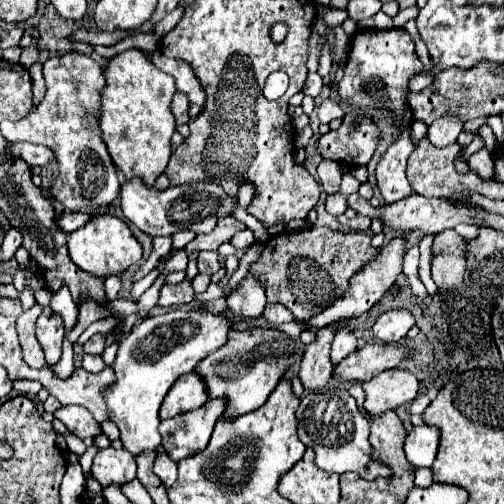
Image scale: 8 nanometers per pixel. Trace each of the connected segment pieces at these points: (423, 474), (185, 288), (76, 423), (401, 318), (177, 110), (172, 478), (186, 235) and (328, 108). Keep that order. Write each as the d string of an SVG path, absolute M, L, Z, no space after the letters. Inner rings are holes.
M421 467L415 471L415 485L417 487L429 487L433 483L433 471L427 467Z
M185 279L177 285L163 285L161 293L159 293L159 305L163 307L171 307L171 305L187 305L193 301L193 287L191 281Z
M65 405L55 411L55 419L59 419L71 433L77 437L97 437L101 435L101 425L93 419L93 415L79 405Z
M395 309L377 317L373 325L373 333L379 341L393 343L393 341L401 341L413 325L415 325L415 319L409 311Z
M181 91L175 93L171 109L173 109L173 115L177 119L177 125L179 123L187 123L187 119L189 119L189 99L187 99L185 93L181 93Z
M159 447L159 455L157 455L157 459L155 459L153 471L155 471L155 475L163 481L163 485L165 485L167 489L177 481L177 463L171 461L161 447Z
M189 230L180 231L172 236L173 238L173 249L178 250L184 248L187 243L192 241L196 235Z
M331 99L323 101L323 103L319 105L317 113L319 113L319 121L321 121L321 123L331 123L335 117L343 117L343 109L341 109L335 101L331 101Z

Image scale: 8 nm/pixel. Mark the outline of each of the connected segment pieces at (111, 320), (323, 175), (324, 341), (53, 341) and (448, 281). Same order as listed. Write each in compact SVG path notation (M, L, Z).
M107 317L101 320L98 320L92 323L79 337L77 343L83 345L91 336L95 333L103 333L107 334L112 331L116 325L118 324L118 320L114 317Z
M323 159L317 167L317 172L321 187L323 187L327 193L337 193L337 191L339 191L339 183L341 183L339 163L335 163L333 159Z
M337 323L335 327L323 327L323 331L317 331L315 341L307 345L307 351L303 355L301 369L299 369L299 377L307 391L317 391L325 387L331 379L333 365L329 361L329 345L337 329L339 329Z
M45 307L41 317L37 319L37 339L45 351L47 363L55 365L61 357L61 343L63 343L63 319L51 307Z
M445 229L435 235L431 251L437 257L433 259L431 273L433 273L433 281L441 289L463 285L463 275L465 275L463 249L465 249L465 241L455 233L455 229Z

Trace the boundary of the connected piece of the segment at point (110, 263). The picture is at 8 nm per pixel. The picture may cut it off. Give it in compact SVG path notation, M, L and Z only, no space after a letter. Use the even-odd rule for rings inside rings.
M95 215L69 235L69 255L77 267L105 279L109 275L119 275L129 265L135 265L141 259L141 243L135 239L123 219L113 215Z

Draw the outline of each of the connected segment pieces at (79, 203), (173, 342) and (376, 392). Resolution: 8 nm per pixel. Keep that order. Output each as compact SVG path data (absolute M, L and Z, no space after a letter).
M69 51L47 59L43 65L47 93L25 121L1 123L1 133L9 141L29 141L53 149L59 161L59 177L51 193L71 211L85 211L93 205L109 205L119 197L117 169L99 131L99 99L105 87L103 67L89 55Z
M171 309L163 315L139 321L133 331L121 339L113 365L117 379L111 387L103 389L103 399L107 403L109 421L119 427L121 441L127 451L139 455L159 447L159 407L165 395L181 375L191 373L203 357L227 341L231 325L231 319L223 319L207 311Z
M389 369L369 381L363 381L361 385L365 391L363 407L371 415L383 415L383 411L391 411L401 407L403 403L411 403L417 395L419 381L407 369Z

